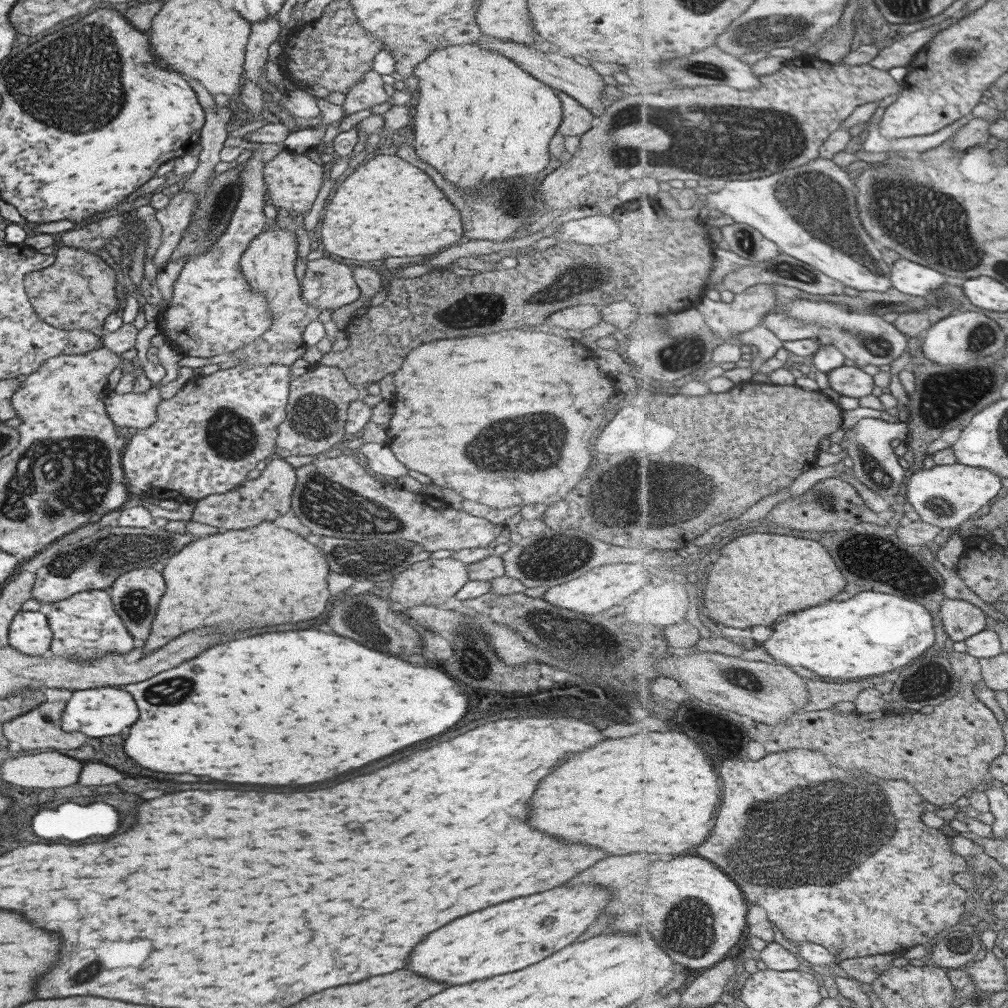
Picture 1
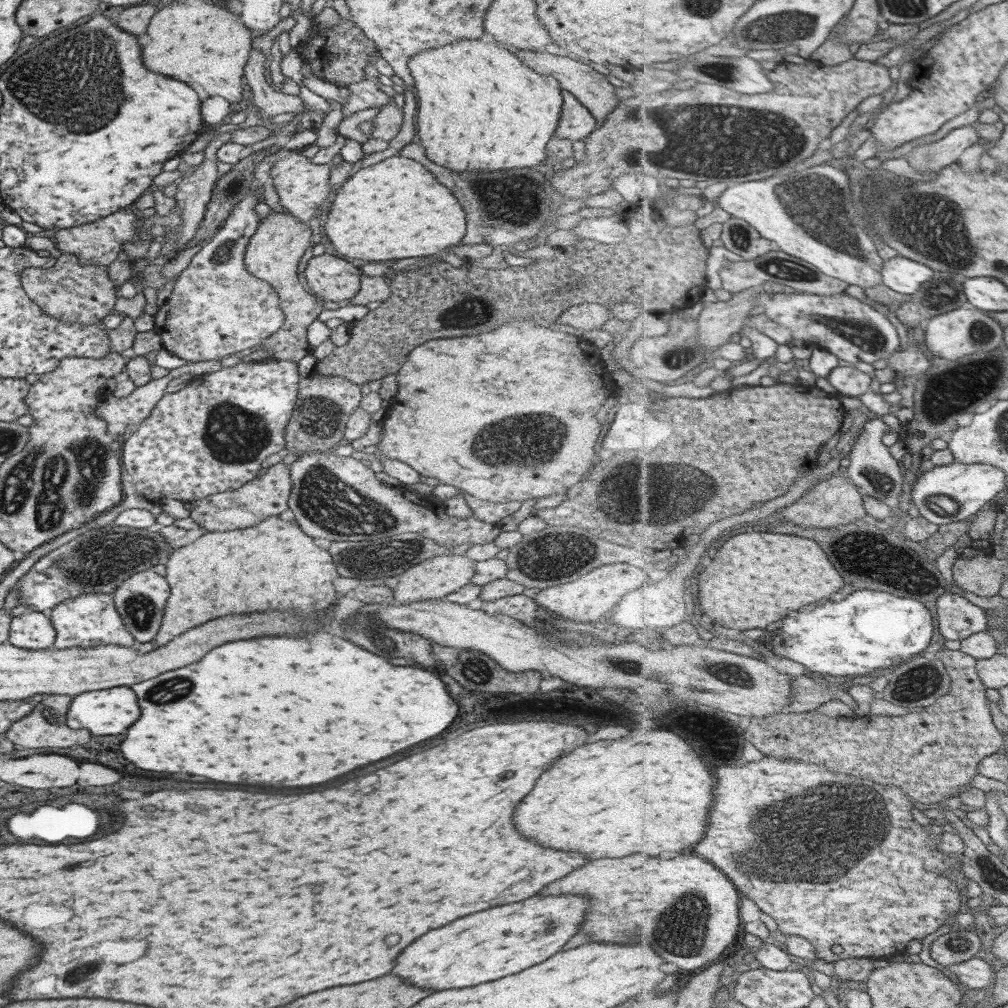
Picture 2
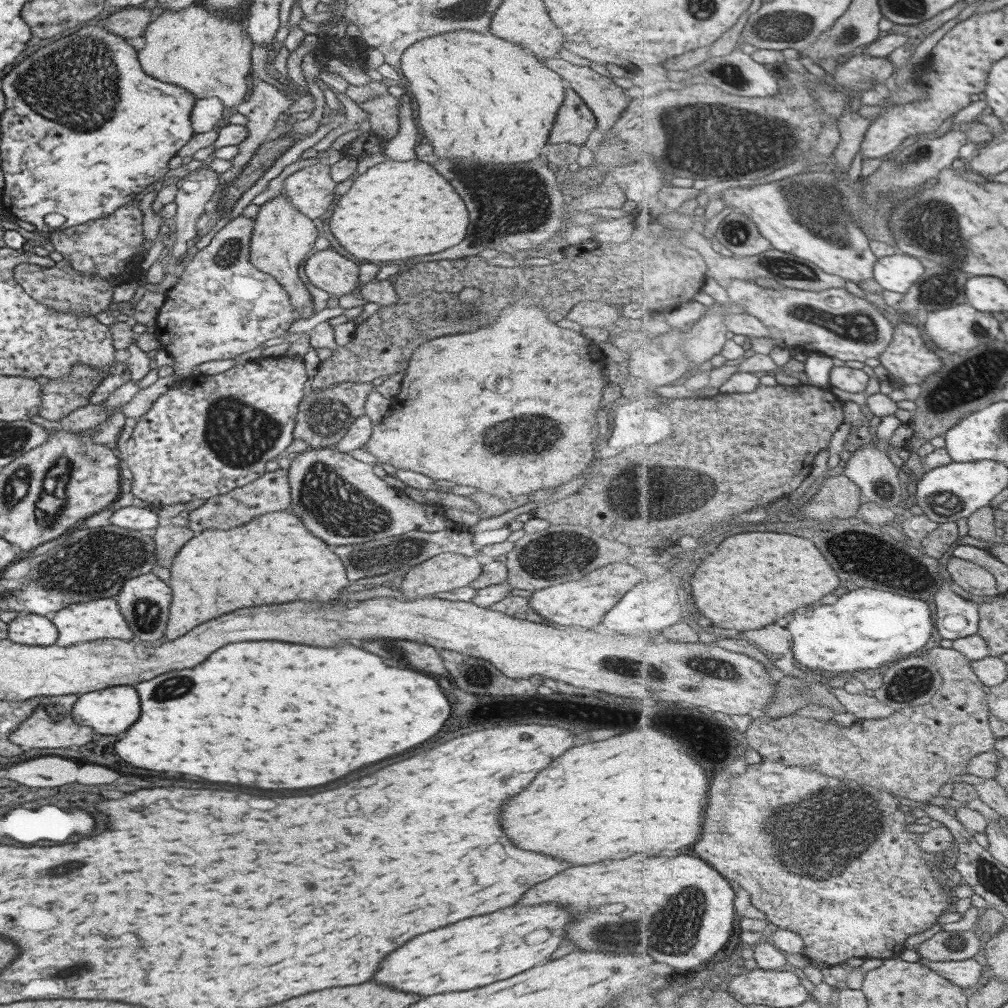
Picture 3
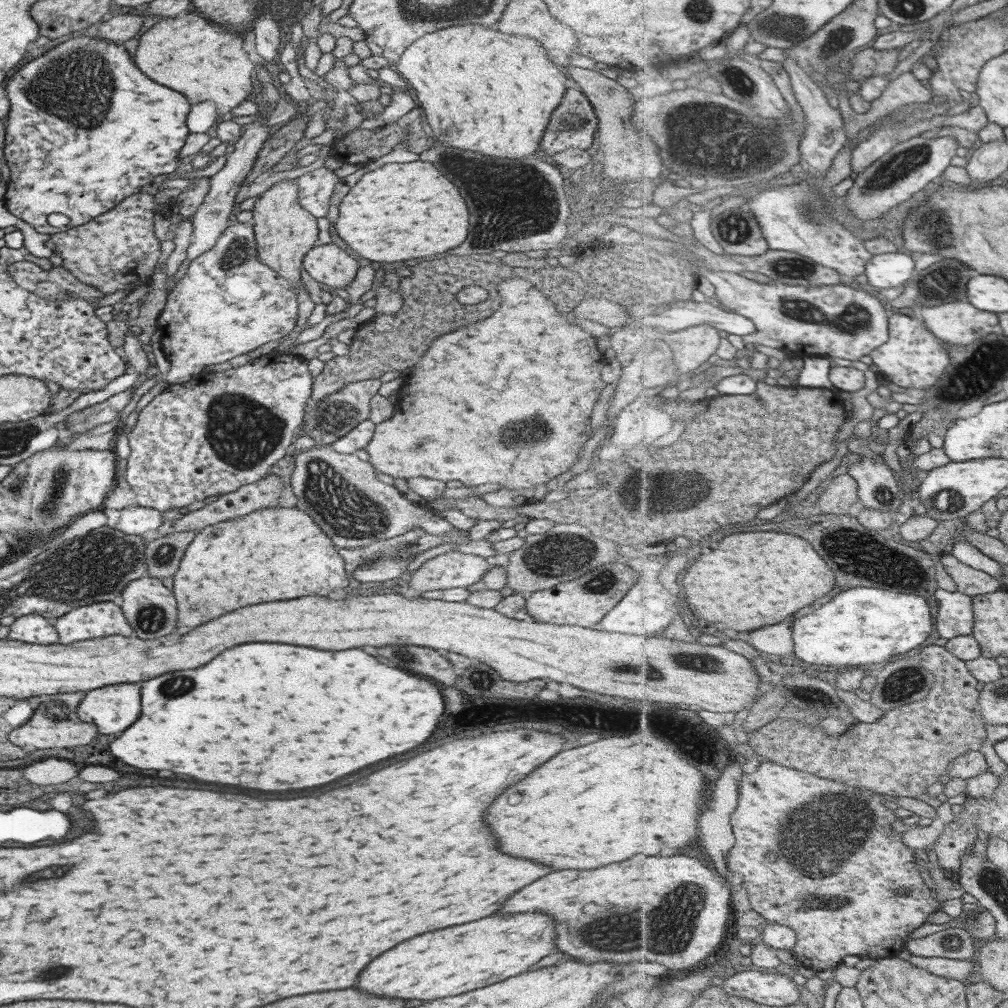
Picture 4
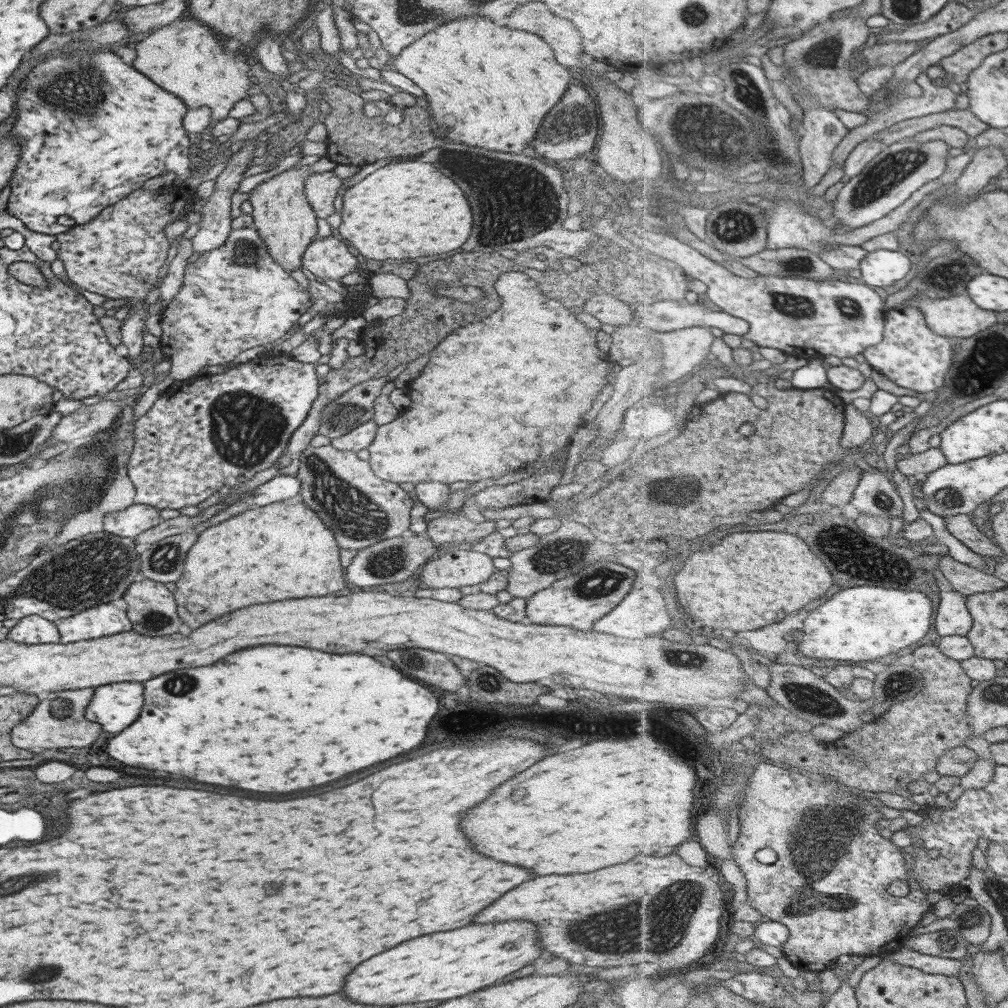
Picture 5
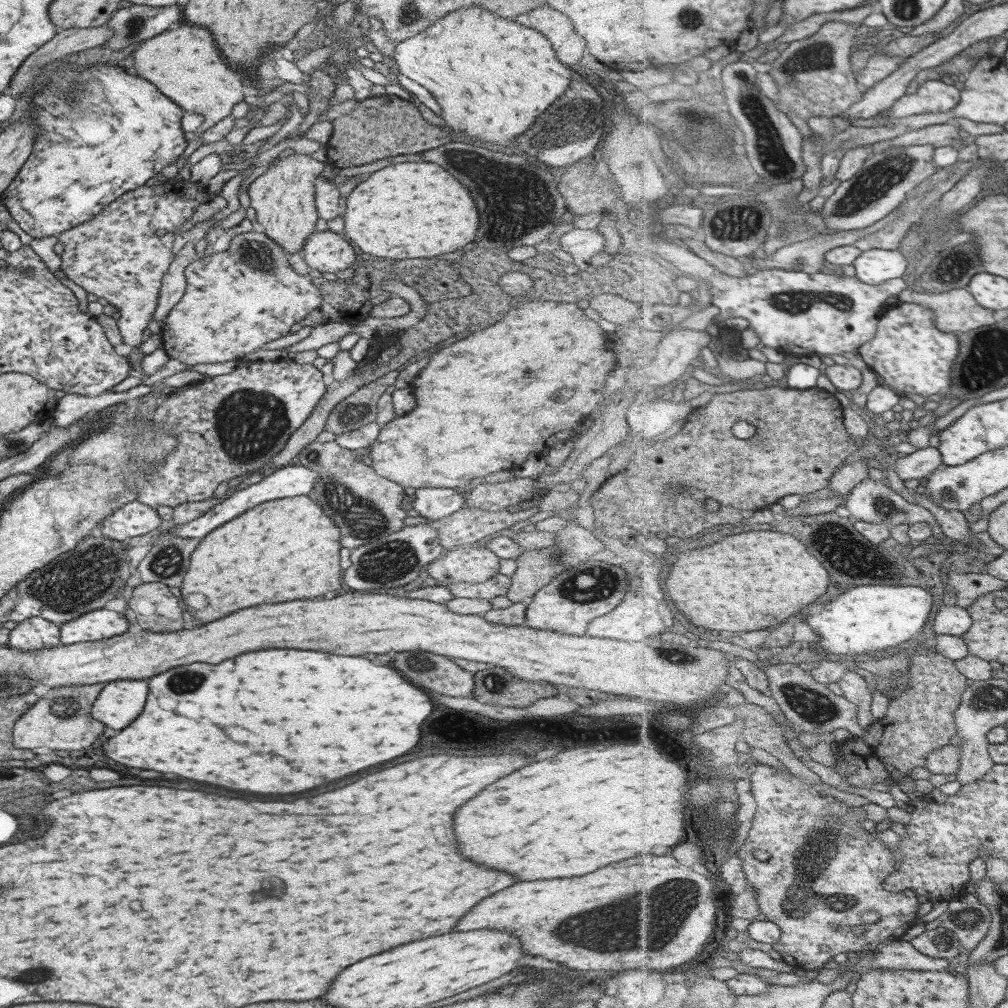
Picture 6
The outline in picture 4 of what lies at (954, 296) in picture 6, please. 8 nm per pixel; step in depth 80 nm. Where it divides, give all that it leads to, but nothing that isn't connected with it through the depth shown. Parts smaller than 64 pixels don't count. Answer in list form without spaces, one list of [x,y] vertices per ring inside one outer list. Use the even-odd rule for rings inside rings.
[[[951,302],[917,310],[926,327],[950,346],[969,346],[998,329],[998,313],[979,310],[967,302]]]

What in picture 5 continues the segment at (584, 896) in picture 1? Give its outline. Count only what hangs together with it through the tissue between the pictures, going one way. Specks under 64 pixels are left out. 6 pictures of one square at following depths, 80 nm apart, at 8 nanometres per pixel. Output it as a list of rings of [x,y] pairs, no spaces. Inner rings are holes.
[[[489,922],[411,938],[361,962],[347,976],[343,992],[353,1002],[381,1006],[457,998],[522,970],[539,957],[543,950],[538,945],[537,930],[531,922]]]

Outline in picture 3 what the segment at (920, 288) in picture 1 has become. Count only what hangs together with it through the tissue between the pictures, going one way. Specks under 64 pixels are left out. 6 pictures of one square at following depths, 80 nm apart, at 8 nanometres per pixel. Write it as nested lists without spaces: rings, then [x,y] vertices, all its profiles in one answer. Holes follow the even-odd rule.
[[[909,254],[878,259],[874,279],[886,290],[905,294],[927,272],[927,263]]]

